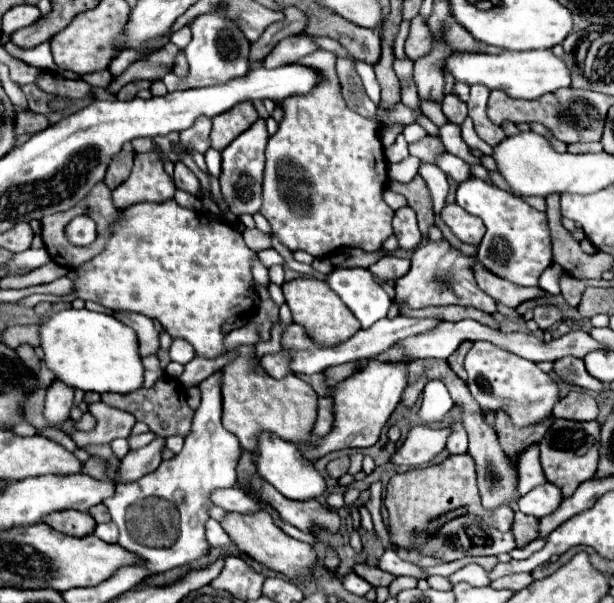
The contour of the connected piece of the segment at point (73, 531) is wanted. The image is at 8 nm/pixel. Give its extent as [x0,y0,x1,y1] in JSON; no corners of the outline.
[44,510,96,536]

